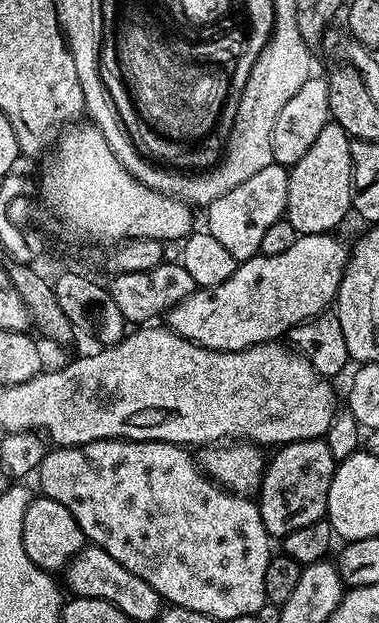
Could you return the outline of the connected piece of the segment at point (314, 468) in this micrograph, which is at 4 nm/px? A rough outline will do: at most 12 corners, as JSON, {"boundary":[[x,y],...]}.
{"boundary":[[325,439],[281,445],[256,493],[272,538],[320,522],[336,461]]}

